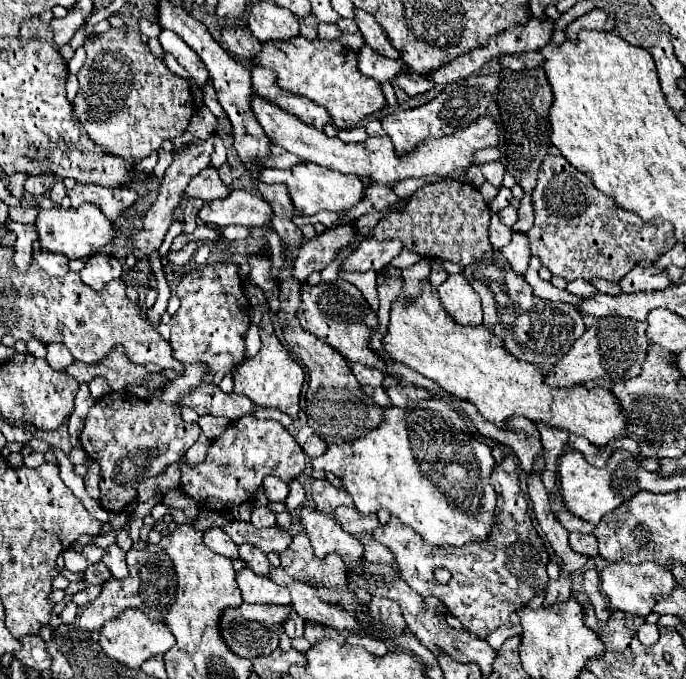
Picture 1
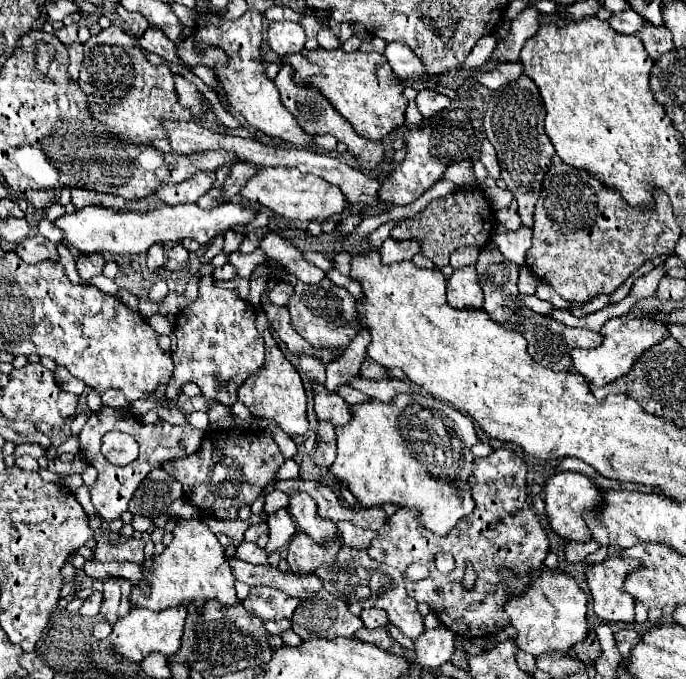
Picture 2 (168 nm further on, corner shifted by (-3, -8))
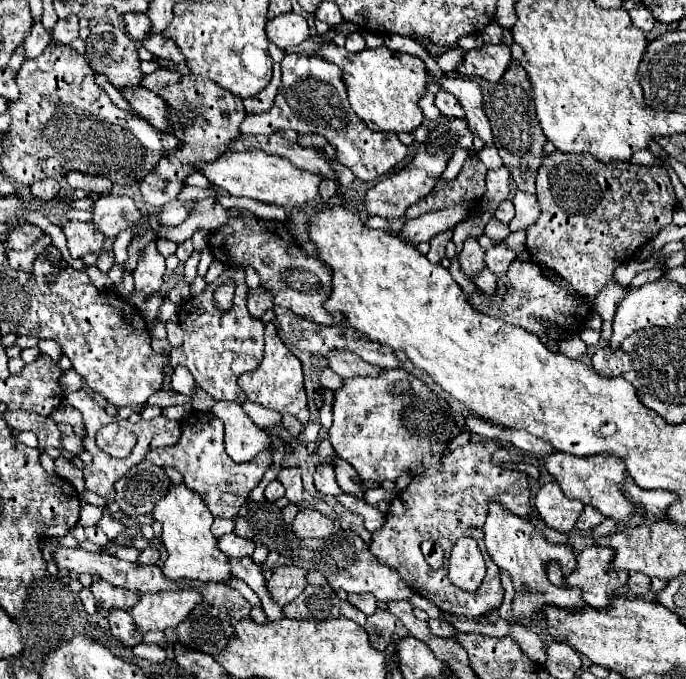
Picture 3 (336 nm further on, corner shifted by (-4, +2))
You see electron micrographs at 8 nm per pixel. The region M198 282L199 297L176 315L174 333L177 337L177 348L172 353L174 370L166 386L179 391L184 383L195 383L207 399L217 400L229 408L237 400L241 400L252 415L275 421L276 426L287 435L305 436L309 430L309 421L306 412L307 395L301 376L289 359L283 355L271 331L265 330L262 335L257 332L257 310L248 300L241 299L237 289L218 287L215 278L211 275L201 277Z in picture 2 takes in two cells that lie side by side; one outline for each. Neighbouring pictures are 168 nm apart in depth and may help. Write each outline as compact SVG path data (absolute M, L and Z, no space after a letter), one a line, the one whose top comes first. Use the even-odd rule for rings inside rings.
M211 275L198 282L199 297L176 315L174 370L166 386L179 391L184 383L195 383L204 397L230 408L238 400L237 391L245 379L264 363L264 338L256 328L257 310L248 300L241 299L237 289L218 287Z
M265 330L262 334L265 346L265 359L263 365L254 375L250 375L237 391L238 400L241 400L249 412L254 416L266 417L275 421L287 435L305 436L309 430L307 420L307 395L301 382L301 376L293 367L289 359L283 355L271 331Z

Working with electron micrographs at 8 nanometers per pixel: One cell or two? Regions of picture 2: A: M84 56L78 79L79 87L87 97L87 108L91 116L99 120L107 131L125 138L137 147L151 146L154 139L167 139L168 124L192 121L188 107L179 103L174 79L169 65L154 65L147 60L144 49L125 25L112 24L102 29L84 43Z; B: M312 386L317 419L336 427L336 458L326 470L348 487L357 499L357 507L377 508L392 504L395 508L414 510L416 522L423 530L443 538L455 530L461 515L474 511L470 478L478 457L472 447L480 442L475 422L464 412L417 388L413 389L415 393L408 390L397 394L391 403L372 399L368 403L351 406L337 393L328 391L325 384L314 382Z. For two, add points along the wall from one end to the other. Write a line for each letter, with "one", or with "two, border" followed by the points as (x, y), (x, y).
A: one
B: two, border (352, 406), (350, 420), (343, 426), (336, 428)

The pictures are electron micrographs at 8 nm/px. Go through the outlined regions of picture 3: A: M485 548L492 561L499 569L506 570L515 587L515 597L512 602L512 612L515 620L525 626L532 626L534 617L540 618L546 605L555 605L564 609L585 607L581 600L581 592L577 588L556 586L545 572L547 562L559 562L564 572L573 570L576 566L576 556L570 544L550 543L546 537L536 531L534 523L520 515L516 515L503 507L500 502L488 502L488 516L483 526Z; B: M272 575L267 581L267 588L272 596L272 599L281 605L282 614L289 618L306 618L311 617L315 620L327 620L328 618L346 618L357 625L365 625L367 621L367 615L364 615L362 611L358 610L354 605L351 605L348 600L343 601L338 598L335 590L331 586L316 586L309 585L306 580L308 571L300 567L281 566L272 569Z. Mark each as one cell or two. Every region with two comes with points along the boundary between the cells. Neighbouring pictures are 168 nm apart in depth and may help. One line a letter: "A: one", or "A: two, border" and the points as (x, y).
A: one
B: two, border (308, 583), (292, 600), (281, 606)

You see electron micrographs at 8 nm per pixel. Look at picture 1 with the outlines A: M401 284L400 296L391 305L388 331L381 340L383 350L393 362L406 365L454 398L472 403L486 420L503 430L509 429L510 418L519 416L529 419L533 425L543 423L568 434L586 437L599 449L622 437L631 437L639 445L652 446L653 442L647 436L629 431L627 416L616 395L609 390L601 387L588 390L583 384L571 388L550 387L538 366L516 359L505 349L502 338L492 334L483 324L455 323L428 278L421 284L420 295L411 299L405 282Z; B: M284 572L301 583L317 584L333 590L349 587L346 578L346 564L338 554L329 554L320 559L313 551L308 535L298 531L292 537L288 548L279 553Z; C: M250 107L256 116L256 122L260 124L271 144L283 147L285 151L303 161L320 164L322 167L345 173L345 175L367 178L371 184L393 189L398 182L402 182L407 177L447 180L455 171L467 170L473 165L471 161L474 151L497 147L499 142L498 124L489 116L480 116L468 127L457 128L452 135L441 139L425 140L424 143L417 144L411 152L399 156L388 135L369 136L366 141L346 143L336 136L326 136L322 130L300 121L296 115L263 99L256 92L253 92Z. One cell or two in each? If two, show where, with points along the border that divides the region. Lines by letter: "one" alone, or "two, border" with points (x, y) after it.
A: one
B: one
C: one

